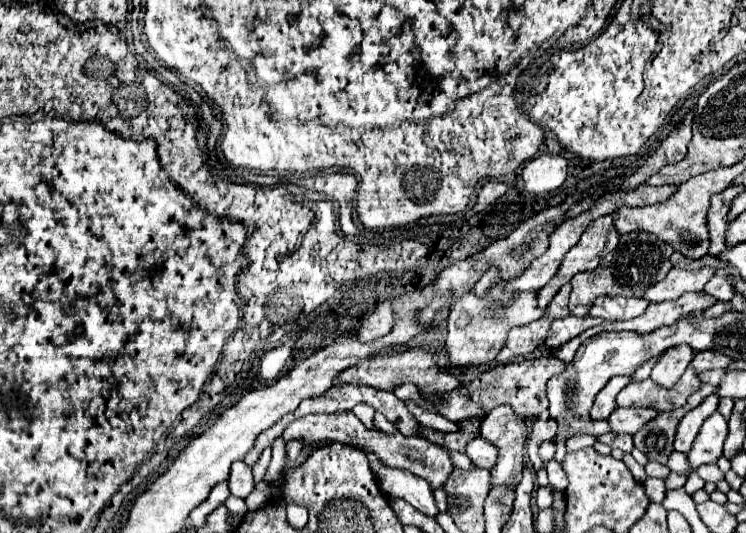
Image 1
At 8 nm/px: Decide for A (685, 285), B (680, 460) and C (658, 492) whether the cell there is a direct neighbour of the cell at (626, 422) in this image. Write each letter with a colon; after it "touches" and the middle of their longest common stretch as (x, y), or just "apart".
A: apart
B: apart
C: apart

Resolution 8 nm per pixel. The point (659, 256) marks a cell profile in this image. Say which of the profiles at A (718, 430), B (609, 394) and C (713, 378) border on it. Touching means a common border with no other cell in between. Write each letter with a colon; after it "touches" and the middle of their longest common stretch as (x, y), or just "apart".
A: apart
B: apart
C: apart

